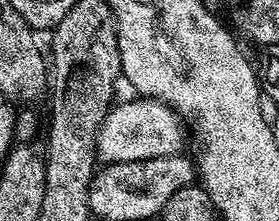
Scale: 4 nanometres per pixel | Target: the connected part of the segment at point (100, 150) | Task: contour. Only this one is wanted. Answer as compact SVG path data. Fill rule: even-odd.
M132 98L125 104L113 103L109 108L106 118L100 124L96 132L96 142L94 147L95 158L101 165L117 164L118 162L138 162L146 158L162 158L163 156L175 156L183 153L184 132L186 136L185 121L180 119L178 113L168 104L160 100L150 100L147 98Z

